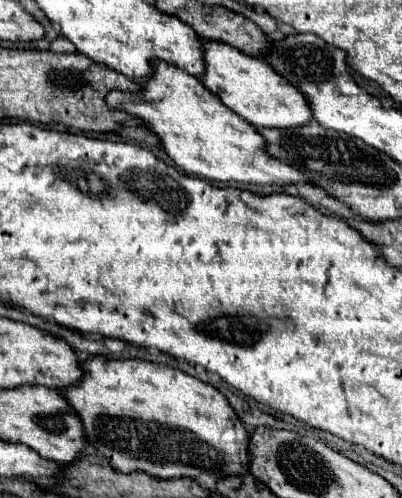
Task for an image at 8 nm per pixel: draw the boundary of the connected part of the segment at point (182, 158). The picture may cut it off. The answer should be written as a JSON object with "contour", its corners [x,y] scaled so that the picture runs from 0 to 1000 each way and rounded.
{"contour":[[[393,124],[388,137],[388,149],[348,189],[284,181],[264,201],[274,217],[353,237],[358,253],[398,273],[408,305],[453,345],[532,365],[622,365],[647,373],[771,369],[751,345],[731,341],[711,325],[692,325],[692,317],[677,317],[662,305],[662,285],[647,265],[607,237],[572,225],[572,217],[562,217],[532,185],[512,181],[488,153],[413,124]]]}

